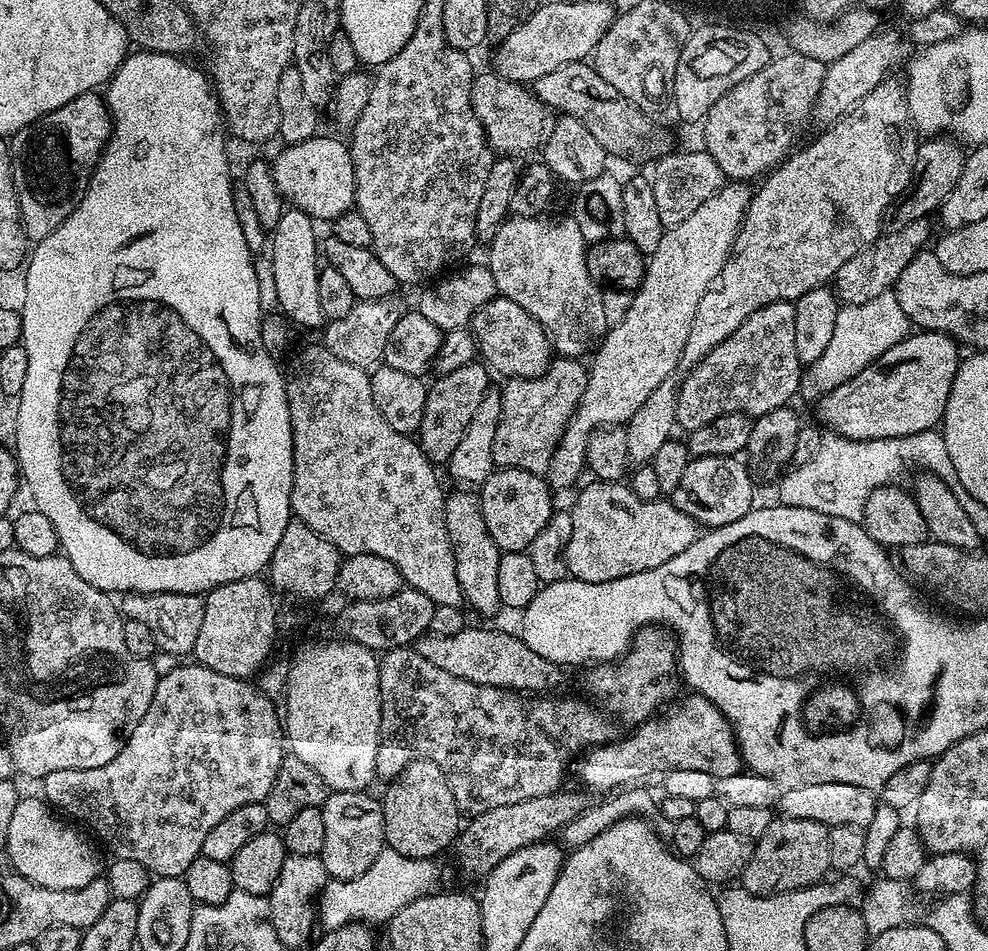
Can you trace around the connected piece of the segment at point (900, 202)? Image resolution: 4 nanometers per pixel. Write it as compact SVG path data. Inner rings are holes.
M945 135L924 138L912 156L912 181L905 186L904 193L901 196L899 193L884 211L883 227L893 232L902 226L910 226L910 222L915 220L931 217L957 185L965 159L965 149L957 141Z

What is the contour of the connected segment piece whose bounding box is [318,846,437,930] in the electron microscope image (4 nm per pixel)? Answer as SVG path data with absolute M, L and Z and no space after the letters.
M383 848L378 858L358 878L349 880L329 879L318 897L318 924L321 929L331 930L347 924L380 926L389 920L402 906L414 902L420 896L433 891L436 880L435 859L415 860L398 854L398 850Z

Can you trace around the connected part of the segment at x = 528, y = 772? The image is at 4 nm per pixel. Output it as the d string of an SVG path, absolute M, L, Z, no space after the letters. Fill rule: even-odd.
M660 626L640 629L620 659L596 662L587 669L584 684L596 708L576 696L521 694L506 688L482 688L474 682L466 682L466 678L454 678L454 674L438 670L434 662L426 662L412 646L392 648L379 657L379 662L381 741L376 762L377 777L391 782L410 766L410 762L434 762L442 774L446 774L450 794L454 794L454 802L464 814L479 814L510 802L551 796L561 791L563 784L560 783L568 763L572 764L585 750L615 741L620 724L625 724L628 730L635 729L678 696L678 644Z

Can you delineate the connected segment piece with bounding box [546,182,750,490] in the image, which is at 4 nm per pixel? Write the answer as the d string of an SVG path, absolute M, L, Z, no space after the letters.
M728 182L724 187L718 189L717 192L710 198L706 198L706 202L702 202L702 206L698 206L698 210L694 210L694 214L690 214L690 218L686 218L683 222L678 222L678 226L673 228L665 228L662 234L662 242L658 242L658 250L650 253L646 260L644 276L641 279L641 284L635 290L632 296L630 306L625 310L622 322L611 325L605 333L602 340L600 340L598 347L595 349L594 355L596 357L592 360L592 369L587 369L586 379L582 385L580 393L580 403L576 406L576 412L570 418L570 422L566 426L566 430L562 434L562 438L556 443L554 450L554 458L550 462L546 479L553 489L568 488L580 476L580 471L585 471L586 465L584 459L586 458L586 442L590 438L590 434L595 428L610 428L613 426L623 426L627 424L628 420L634 414L634 410L638 410L638 406L642 406L642 402L646 402L646 398L657 387L662 386L662 382L666 382L668 376L673 375L680 368L680 355L682 354L682 346L686 346L686 338L690 334L690 322L694 322L694 310L698 310L698 302L702 302L702 294L706 294L706 290L718 278L718 274L722 270L722 266L726 262L726 258L730 254L732 244L736 241L736 235L740 229L740 223L744 221L744 215L748 209L748 201L750 199L750 188L744 182Z

